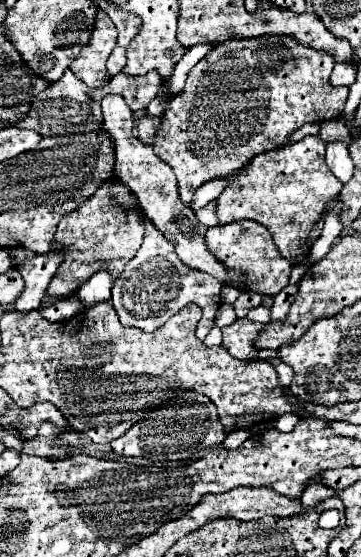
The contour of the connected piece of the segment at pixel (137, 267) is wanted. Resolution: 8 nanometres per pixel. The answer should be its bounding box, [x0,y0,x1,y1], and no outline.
[112,217,220,339]

